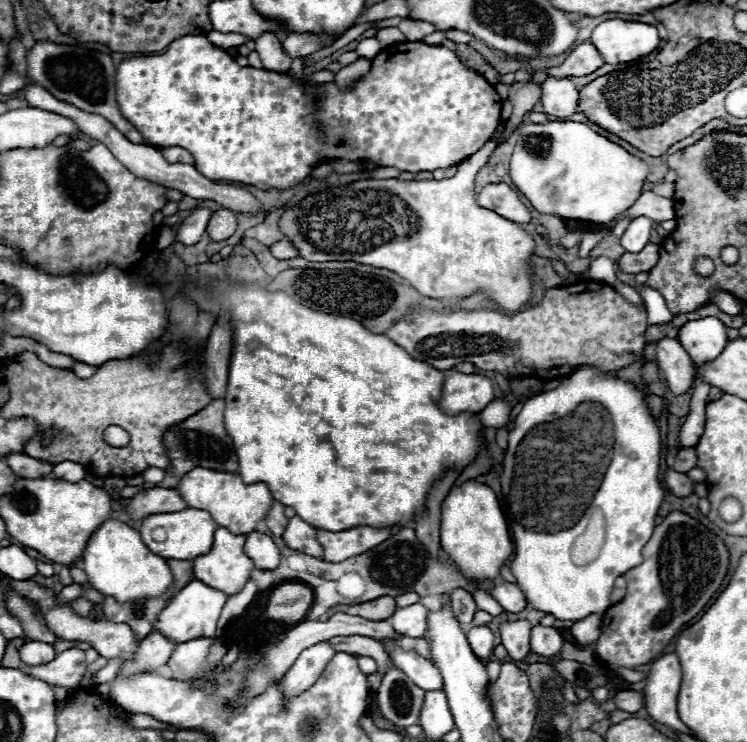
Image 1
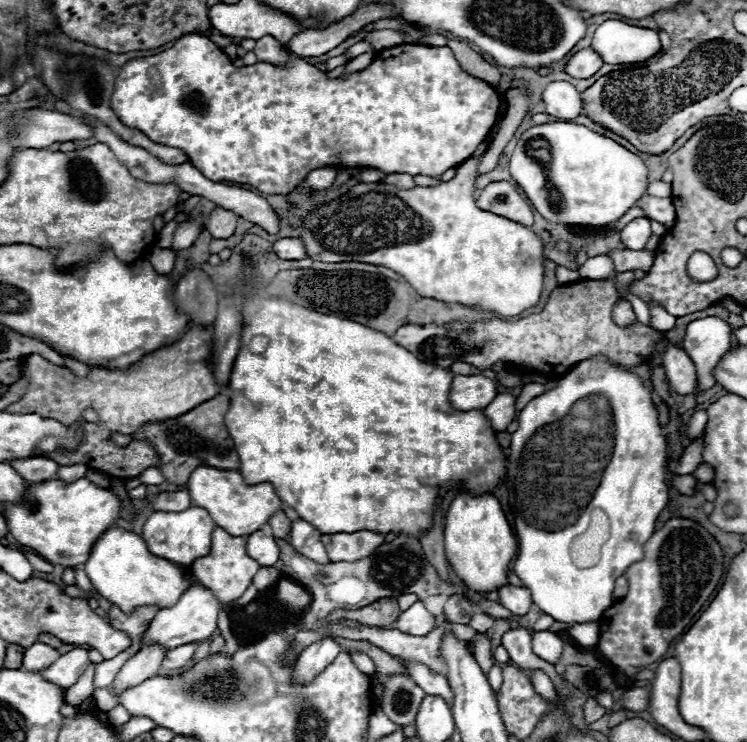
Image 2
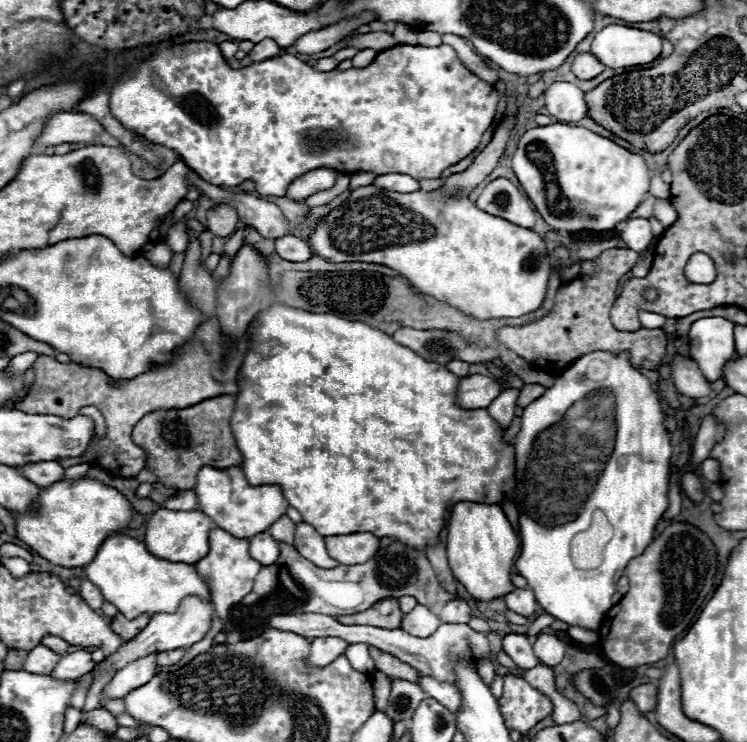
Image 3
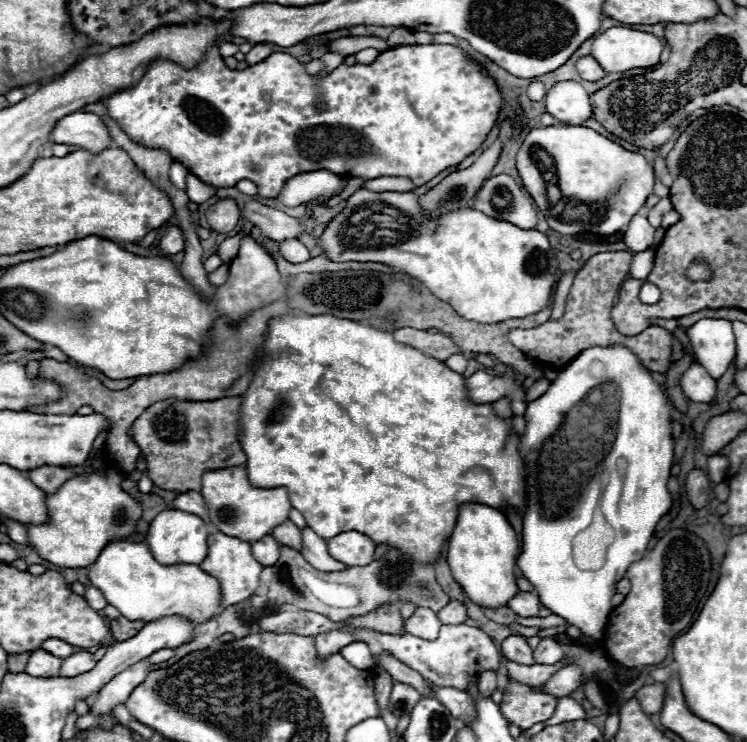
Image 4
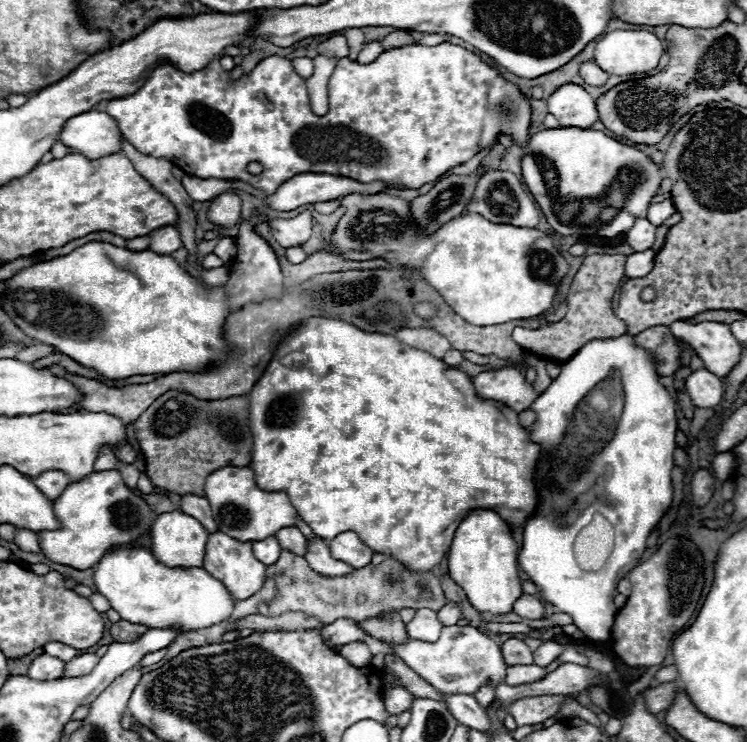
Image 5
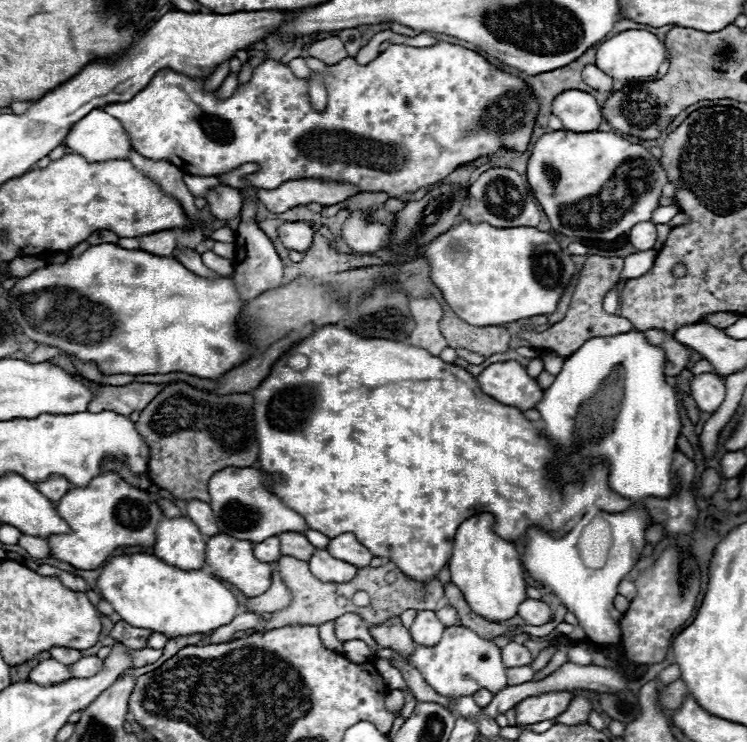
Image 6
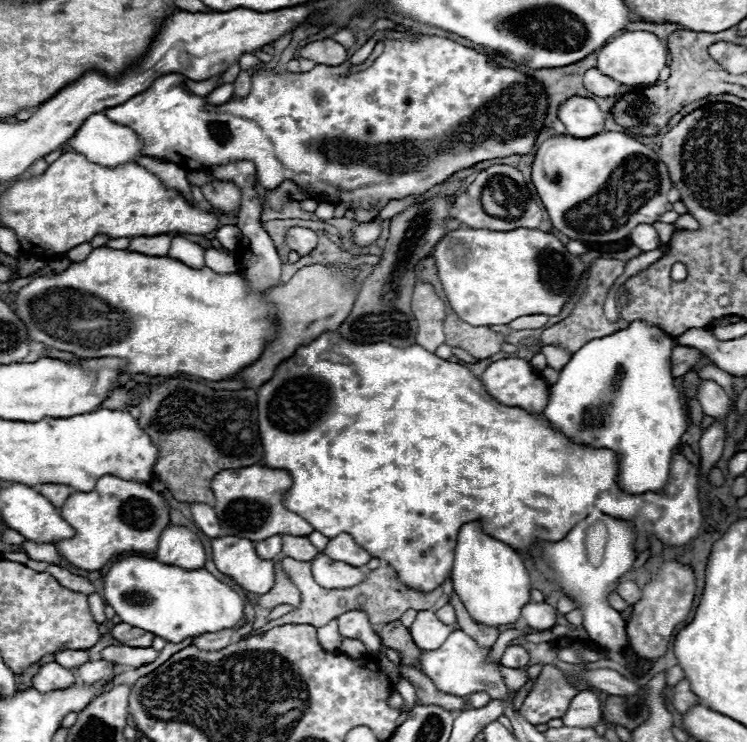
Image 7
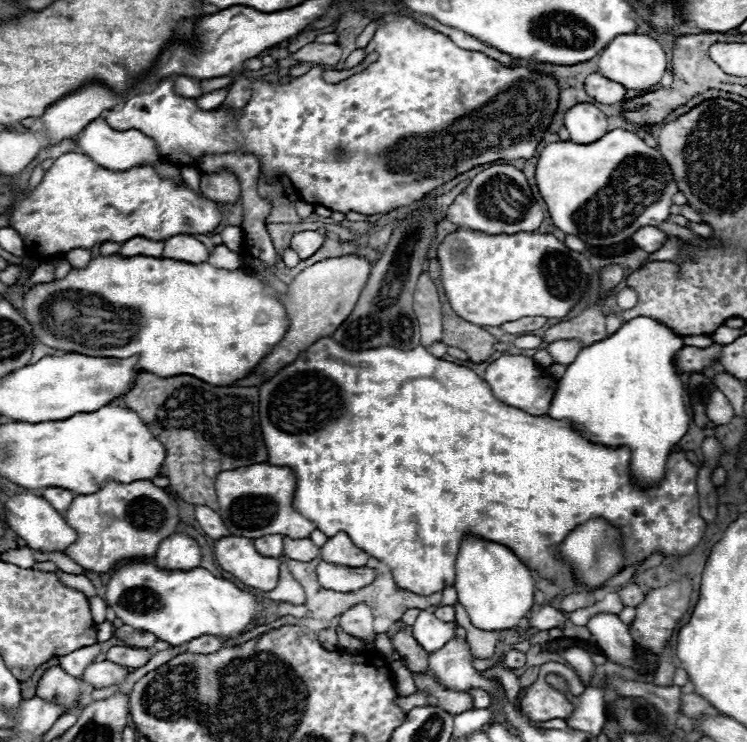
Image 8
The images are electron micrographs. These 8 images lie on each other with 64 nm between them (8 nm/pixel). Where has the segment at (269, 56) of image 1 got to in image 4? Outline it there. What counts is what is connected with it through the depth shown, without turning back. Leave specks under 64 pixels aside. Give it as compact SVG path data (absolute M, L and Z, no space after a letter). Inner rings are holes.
M262 42L262 44L256 44L256 46L246 54L246 62L248 62L248 66L250 66L250 64L258 64L258 62L262 62L264 58L268 58L270 54L272 54L272 44Z

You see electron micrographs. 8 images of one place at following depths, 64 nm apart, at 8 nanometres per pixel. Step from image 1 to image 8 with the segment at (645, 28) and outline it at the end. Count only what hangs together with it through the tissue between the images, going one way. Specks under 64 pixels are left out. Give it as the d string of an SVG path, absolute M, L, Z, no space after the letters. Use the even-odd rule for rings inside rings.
M620 34L600 52L600 74L622 84L628 90L650 90L666 72L666 54L662 46L648 34Z

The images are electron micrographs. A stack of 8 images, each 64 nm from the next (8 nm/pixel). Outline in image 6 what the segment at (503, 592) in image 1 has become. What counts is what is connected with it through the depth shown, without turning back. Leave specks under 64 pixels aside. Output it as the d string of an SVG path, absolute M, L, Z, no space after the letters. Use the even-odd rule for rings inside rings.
M526 598L518 606L518 616L522 616L526 620L526 624L532 624L532 626L542 626L542 624L552 620L550 608L544 602L532 600L532 598Z

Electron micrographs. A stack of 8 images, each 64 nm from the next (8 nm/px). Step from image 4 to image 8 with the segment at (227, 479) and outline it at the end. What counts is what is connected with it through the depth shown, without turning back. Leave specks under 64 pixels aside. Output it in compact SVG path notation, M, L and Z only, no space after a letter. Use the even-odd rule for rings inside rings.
M254 464L236 470L224 470L216 476L218 512L232 536L262 538L266 534L282 534L290 538L308 538L316 526L292 508L296 474L286 466Z

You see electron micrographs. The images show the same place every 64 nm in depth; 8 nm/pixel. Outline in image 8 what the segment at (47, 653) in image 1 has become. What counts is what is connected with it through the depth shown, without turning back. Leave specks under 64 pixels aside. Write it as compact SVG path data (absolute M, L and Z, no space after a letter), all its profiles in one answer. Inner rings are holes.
M52 666L40 678L38 688L36 688L36 696L54 698L56 702L62 702L64 706L70 706L80 696L80 680L66 674L60 666Z

